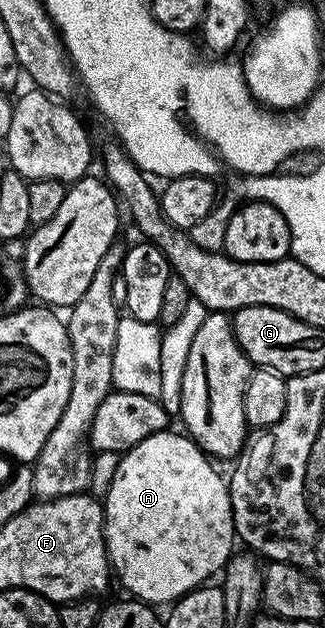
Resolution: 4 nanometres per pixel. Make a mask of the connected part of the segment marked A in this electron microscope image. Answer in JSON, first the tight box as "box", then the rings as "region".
{"box":[103,429,235,605],"region":[[[166,429],[155,433],[151,437],[147,437],[143,441],[139,441],[139,445],[135,445],[131,450],[124,452],[119,461],[119,469],[115,469],[115,477],[111,477],[111,485],[107,489],[107,493],[103,496],[103,510],[105,512],[105,548],[109,554],[109,566],[121,578],[121,583],[130,591],[134,600],[147,603],[150,605],[158,605],[157,603],[172,604],[174,601],[186,595],[194,587],[200,587],[213,574],[220,572],[225,564],[229,561],[230,552],[228,550],[221,551],[218,555],[208,555],[207,552],[197,552],[193,547],[229,547],[235,543],[235,535],[233,530],[233,517],[230,514],[231,508],[229,502],[229,489],[226,480],[221,479],[221,475],[216,471],[214,460],[206,455],[188,434],[180,433],[176,435],[173,429]]]}

